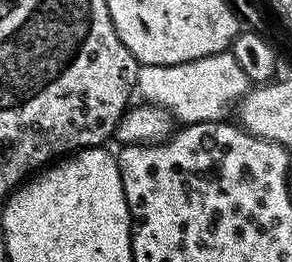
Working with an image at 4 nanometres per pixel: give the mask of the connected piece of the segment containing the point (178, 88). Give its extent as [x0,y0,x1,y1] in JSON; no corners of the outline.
[136,55,250,125]

